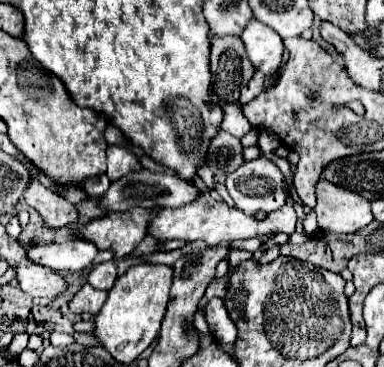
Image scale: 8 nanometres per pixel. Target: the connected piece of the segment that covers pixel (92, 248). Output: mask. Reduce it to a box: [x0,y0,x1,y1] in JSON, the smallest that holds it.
[29,239,99,273]

